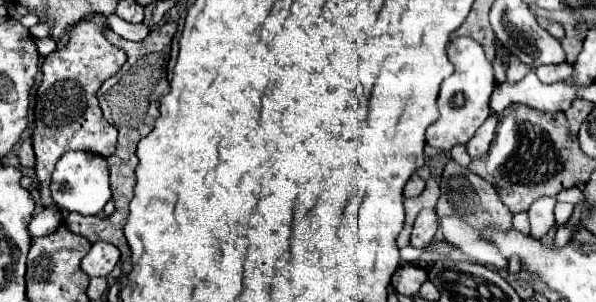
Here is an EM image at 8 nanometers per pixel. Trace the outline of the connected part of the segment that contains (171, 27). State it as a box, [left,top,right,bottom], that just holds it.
[65,21,177,276]

